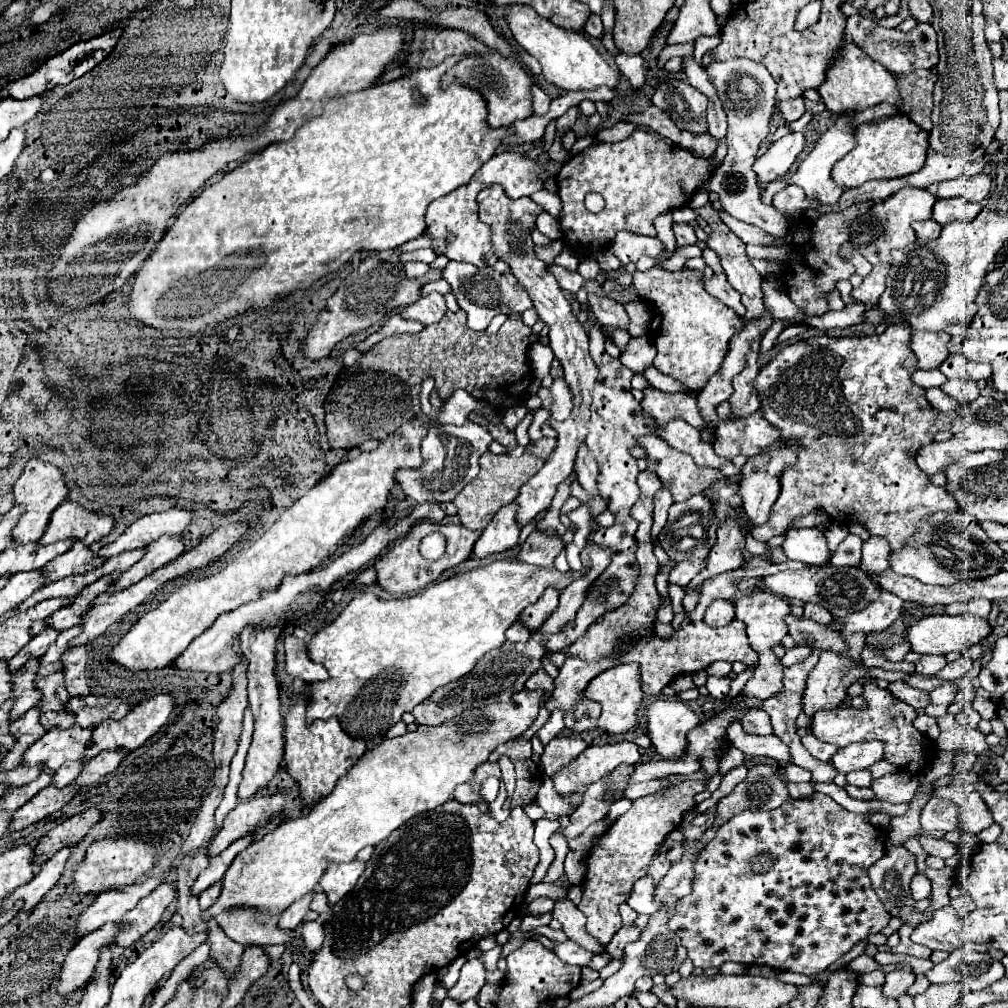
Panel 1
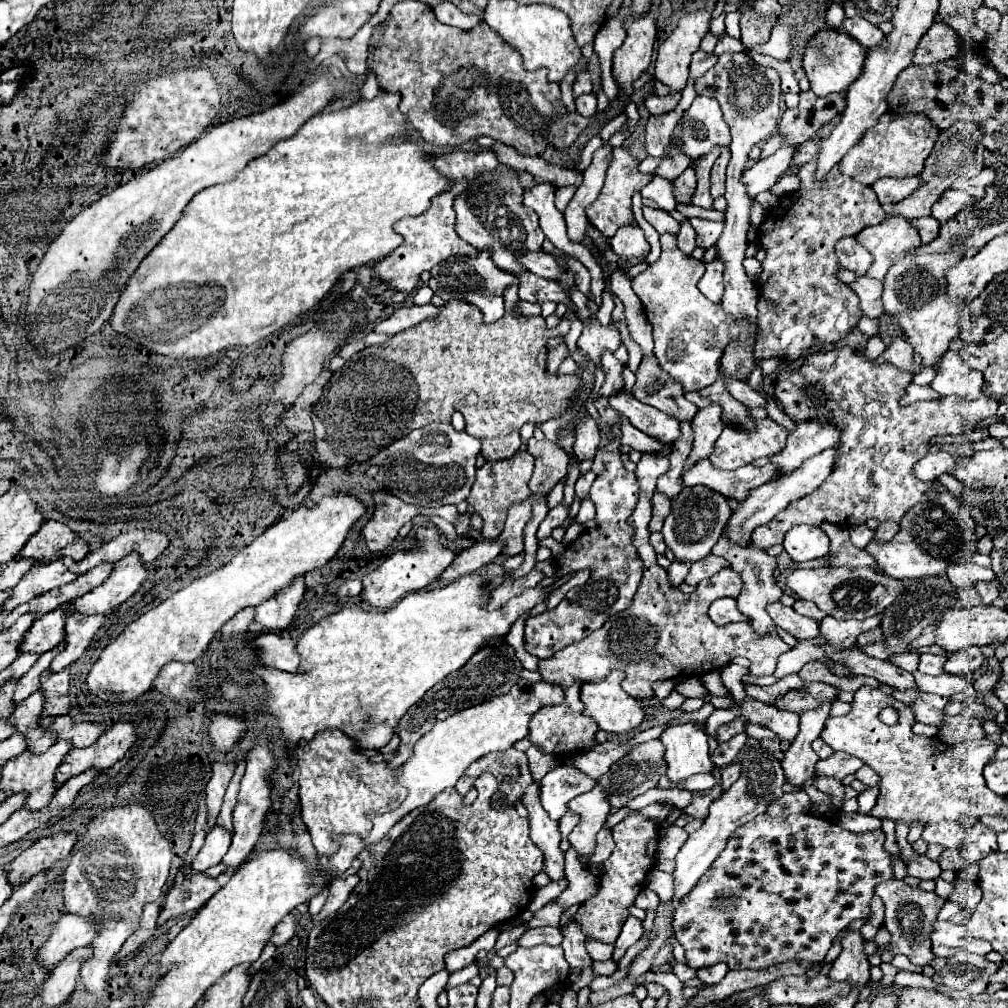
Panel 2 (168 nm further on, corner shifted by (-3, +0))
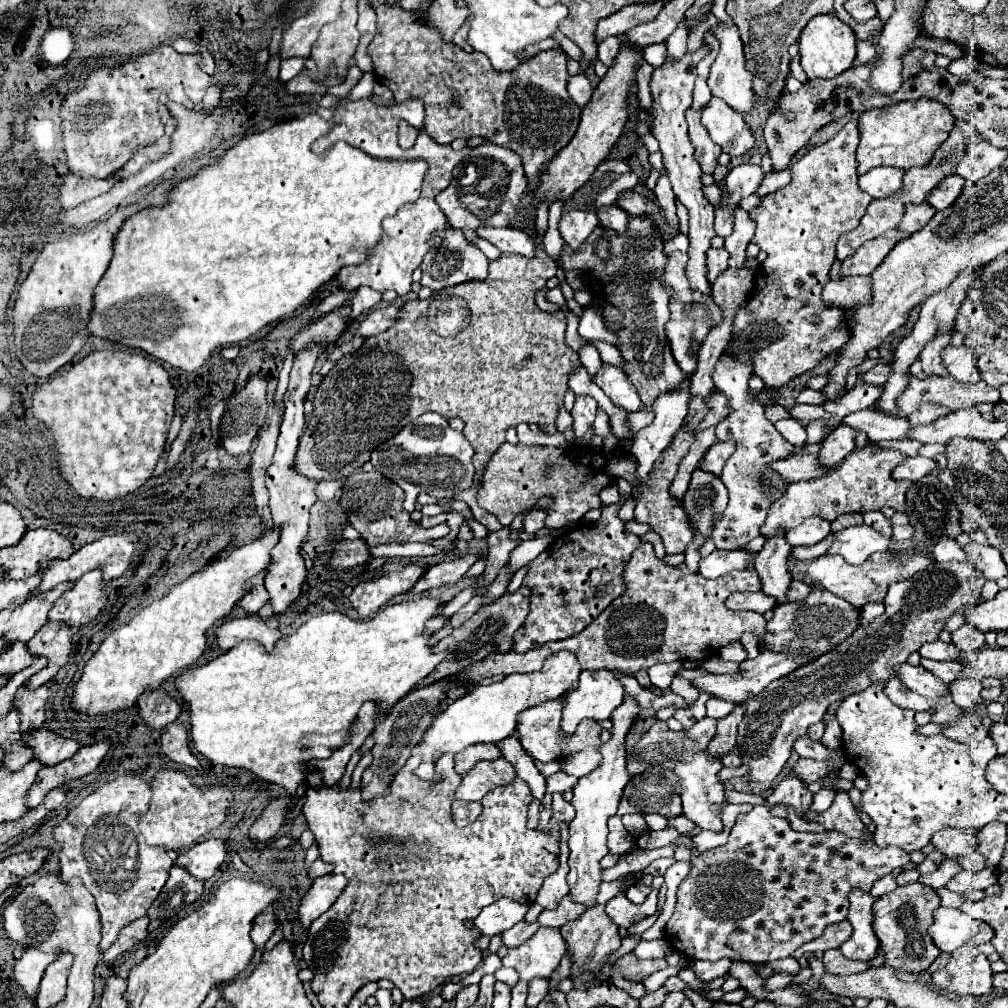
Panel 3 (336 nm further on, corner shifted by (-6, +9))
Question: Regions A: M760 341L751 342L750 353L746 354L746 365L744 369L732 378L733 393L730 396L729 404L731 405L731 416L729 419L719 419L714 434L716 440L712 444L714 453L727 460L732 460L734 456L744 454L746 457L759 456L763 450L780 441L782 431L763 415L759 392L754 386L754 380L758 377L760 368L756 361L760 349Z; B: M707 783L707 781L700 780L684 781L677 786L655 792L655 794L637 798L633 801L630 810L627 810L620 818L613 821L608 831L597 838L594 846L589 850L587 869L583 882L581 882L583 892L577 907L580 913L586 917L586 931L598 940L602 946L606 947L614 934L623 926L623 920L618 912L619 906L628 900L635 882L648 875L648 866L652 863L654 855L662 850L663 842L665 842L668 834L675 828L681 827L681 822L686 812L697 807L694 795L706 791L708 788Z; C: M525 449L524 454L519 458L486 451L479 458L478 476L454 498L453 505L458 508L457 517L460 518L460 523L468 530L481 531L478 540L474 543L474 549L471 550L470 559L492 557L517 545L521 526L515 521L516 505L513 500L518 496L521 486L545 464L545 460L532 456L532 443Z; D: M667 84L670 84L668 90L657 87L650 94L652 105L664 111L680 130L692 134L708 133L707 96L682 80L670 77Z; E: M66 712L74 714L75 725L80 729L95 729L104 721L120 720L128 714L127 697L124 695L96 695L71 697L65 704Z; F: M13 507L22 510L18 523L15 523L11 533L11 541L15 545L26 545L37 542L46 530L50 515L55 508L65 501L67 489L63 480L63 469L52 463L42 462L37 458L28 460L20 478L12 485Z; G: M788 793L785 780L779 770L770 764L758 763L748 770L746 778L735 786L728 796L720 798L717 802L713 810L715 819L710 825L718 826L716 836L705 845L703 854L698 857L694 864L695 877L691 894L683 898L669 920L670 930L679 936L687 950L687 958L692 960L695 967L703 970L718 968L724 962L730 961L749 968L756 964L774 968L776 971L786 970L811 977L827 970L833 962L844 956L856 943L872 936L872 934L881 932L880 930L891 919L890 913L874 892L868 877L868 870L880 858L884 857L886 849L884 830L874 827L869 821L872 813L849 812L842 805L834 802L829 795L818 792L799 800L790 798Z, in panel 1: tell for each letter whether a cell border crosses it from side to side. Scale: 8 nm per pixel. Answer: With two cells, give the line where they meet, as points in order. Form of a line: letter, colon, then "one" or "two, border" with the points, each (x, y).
A: two, border (760, 409), (758, 408), (752, 413), (741, 417), (729, 419)
B: one
C: two, border (512, 503), (504, 505), (491, 518), (482, 531)
D: one
E: one
F: one
G: two, border (788, 796), (785, 801), (773, 809), (745, 810), (734, 815), (718, 827)

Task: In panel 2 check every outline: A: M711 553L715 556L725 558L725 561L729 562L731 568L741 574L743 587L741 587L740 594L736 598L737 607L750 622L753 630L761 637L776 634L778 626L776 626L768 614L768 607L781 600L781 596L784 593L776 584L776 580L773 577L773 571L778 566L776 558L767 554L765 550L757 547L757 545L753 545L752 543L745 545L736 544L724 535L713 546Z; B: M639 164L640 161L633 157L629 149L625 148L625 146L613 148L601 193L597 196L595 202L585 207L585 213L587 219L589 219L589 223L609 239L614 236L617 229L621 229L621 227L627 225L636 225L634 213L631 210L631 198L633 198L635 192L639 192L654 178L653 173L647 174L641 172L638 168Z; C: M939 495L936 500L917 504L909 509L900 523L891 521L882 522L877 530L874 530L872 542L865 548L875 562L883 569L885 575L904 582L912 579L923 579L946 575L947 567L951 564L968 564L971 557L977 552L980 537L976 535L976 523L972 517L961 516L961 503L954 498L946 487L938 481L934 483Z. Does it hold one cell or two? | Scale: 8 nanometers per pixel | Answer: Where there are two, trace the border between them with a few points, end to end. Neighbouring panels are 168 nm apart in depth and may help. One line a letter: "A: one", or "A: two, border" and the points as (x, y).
A: one
B: one
C: two, border (900, 523), (898, 530), (890, 540), (872, 542)

